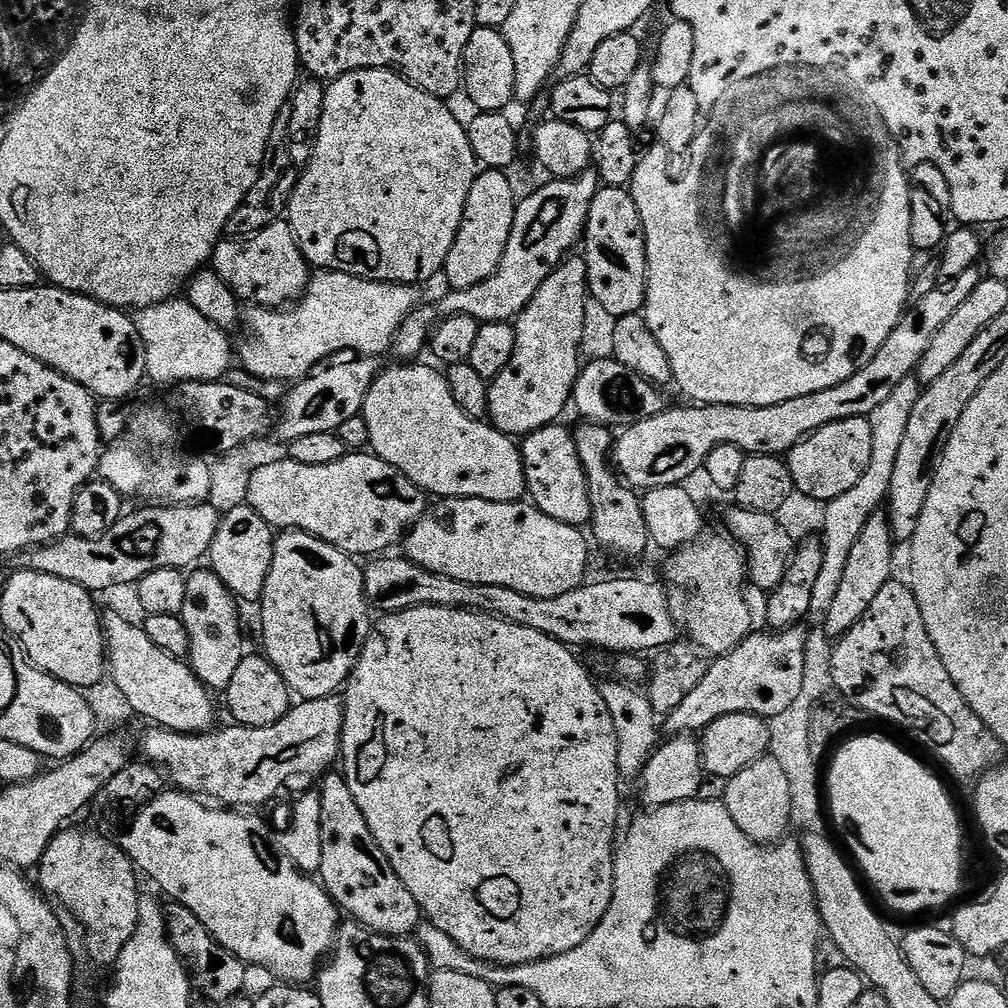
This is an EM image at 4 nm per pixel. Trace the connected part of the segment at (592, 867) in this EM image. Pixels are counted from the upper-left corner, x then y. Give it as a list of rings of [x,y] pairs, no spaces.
[[[418,606],[407,608],[401,612],[389,612],[378,624],[378,634],[369,636],[366,646],[356,663],[356,669],[348,678],[348,683],[342,692],[344,702],[344,729],[340,743],[342,757],[342,771],[348,779],[350,794],[354,794],[354,802],[358,802],[358,810],[362,810],[362,818],[366,818],[366,826],[370,826],[370,834],[374,834],[374,842],[382,846],[382,854],[394,866],[394,874],[402,878],[406,890],[414,894],[421,913],[426,917],[427,923],[438,926],[442,934],[450,934],[466,954],[491,964],[514,966],[526,962],[538,962],[546,958],[554,958],[558,954],[566,954],[566,950],[574,950],[574,946],[582,946],[590,934],[602,922],[606,910],[610,910],[610,902],[614,898],[614,866],[616,865],[616,849],[618,847],[618,832],[616,836],[616,823],[620,820],[620,780],[622,774],[618,770],[618,734],[614,734],[614,718],[602,702],[597,681],[592,681],[590,673],[584,669],[584,664],[575,656],[577,654],[571,647],[558,641],[553,636],[542,634],[538,630],[530,630],[526,626],[518,626],[506,622],[497,616],[487,616],[481,612],[472,612],[468,608],[443,608],[442,606]]]

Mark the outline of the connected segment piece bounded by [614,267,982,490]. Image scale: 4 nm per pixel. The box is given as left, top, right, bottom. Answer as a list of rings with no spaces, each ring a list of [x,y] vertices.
[[[979,267],[966,270],[963,274],[958,274],[958,278],[937,286],[930,290],[922,298],[912,300],[910,307],[905,311],[904,316],[890,330],[890,338],[882,342],[878,349],[878,354],[862,366],[862,370],[855,372],[846,382],[838,382],[838,386],[830,386],[830,390],[818,390],[814,394],[802,394],[802,398],[790,398],[790,402],[778,402],[778,406],[730,406],[729,404],[706,404],[703,406],[688,406],[692,408],[672,408],[665,407],[664,411],[657,416],[651,416],[645,420],[635,421],[619,433],[614,444],[614,467],[621,477],[631,487],[637,490],[647,490],[650,488],[661,488],[662,486],[683,485],[684,480],[691,478],[695,472],[699,473],[703,469],[706,458],[710,450],[718,446],[738,446],[750,456],[766,454],[767,456],[783,457],[796,444],[801,444],[805,436],[812,432],[822,430],[822,426],[830,426],[830,422],[842,422],[846,418],[858,418],[859,416],[869,416],[882,402],[886,402],[887,396],[900,383],[919,369],[922,362],[922,354],[930,350],[930,342],[934,342],[934,334],[946,326],[946,321],[955,314],[958,306],[974,294],[978,282],[982,279],[982,272]]]

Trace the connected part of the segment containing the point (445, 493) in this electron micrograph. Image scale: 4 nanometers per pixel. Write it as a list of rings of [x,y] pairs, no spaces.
[[[400,362],[397,368],[388,368],[385,372],[383,369],[370,386],[362,415],[368,427],[371,451],[406,474],[406,478],[410,478],[410,482],[417,484],[424,493],[436,498],[465,496],[507,504],[523,501],[526,496],[526,478],[524,458],[517,441],[502,434],[491,423],[467,416],[462,406],[456,404],[445,373],[435,372],[420,363]]]

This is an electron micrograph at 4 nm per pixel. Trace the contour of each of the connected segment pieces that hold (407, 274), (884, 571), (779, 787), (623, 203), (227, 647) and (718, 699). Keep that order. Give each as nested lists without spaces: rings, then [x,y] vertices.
[[[363,68],[357,72],[348,72],[344,76],[340,76],[336,80],[331,81],[325,87],[326,102],[322,106],[322,122],[320,128],[316,132],[314,147],[311,149],[307,164],[303,165],[302,171],[299,173],[296,189],[288,203],[286,219],[288,225],[292,227],[293,234],[296,235],[296,241],[300,244],[302,254],[308,260],[309,265],[316,270],[327,270],[329,272],[345,272],[351,276],[361,276],[367,280],[378,280],[382,284],[415,284],[424,286],[427,280],[432,280],[435,276],[439,277],[444,271],[444,263],[450,254],[450,246],[454,246],[454,238],[458,234],[458,230],[462,226],[462,214],[466,210],[466,198],[470,198],[470,186],[474,186],[478,175],[478,161],[474,150],[470,146],[470,138],[468,137],[468,129],[460,120],[447,108],[445,101],[438,96],[432,96],[429,92],[424,92],[416,84],[412,84],[409,80],[404,79],[398,72],[393,72],[391,68]]]
[[[883,511],[875,512],[866,522],[866,530],[858,534],[858,542],[854,542],[854,550],[850,550],[850,559],[846,561],[846,574],[838,586],[838,594],[830,605],[830,610],[823,613],[822,627],[827,636],[839,638],[847,632],[870,610],[870,602],[882,591],[882,586],[893,579],[892,572],[892,527],[888,524],[888,517]]]
[[[765,754],[754,761],[746,770],[727,777],[722,795],[722,803],[726,810],[730,810],[730,818],[738,822],[738,830],[746,834],[746,838],[753,840],[755,844],[767,844],[769,846],[783,841],[789,835],[788,830],[793,827],[791,820],[791,794],[789,779],[786,778],[786,771],[782,770],[781,763],[776,762],[771,754]]]
[[[607,186],[601,187],[594,194],[594,200],[590,203],[587,229],[582,239],[582,255],[586,266],[588,267],[588,291],[591,299],[600,303],[600,308],[606,315],[611,318],[619,318],[622,316],[637,315],[643,309],[644,299],[646,298],[646,290],[648,289],[648,259],[646,258],[646,238],[644,237],[644,227],[642,226],[642,218],[638,214],[638,206],[634,202],[631,191],[628,188],[610,188]]]
[[[192,570],[187,573],[186,576],[186,602],[182,602],[182,610],[180,611],[180,621],[186,626],[186,634],[188,635],[188,654],[187,659],[190,661],[190,667],[192,673],[197,676],[197,678],[204,683],[213,693],[219,694],[223,693],[230,686],[230,681],[234,679],[234,673],[238,670],[238,666],[242,661],[244,661],[246,655],[246,649],[244,649],[244,628],[240,625],[240,616],[236,613],[236,607],[238,607],[238,601],[224,583],[216,577],[214,573],[210,570],[204,570],[204,572],[196,572],[200,570]]]
[[[800,626],[788,628],[784,632],[773,631],[771,634],[764,632],[753,631],[752,635],[747,636],[733,652],[715,657],[709,663],[706,678],[698,682],[698,690],[690,690],[690,694],[682,698],[681,704],[673,712],[667,713],[665,720],[668,721],[665,724],[663,721],[663,731],[665,728],[668,734],[700,734],[710,726],[710,722],[726,714],[754,714],[771,718],[781,714],[782,710],[789,709],[793,705],[794,698],[802,693],[803,663],[806,659],[808,632]]]

